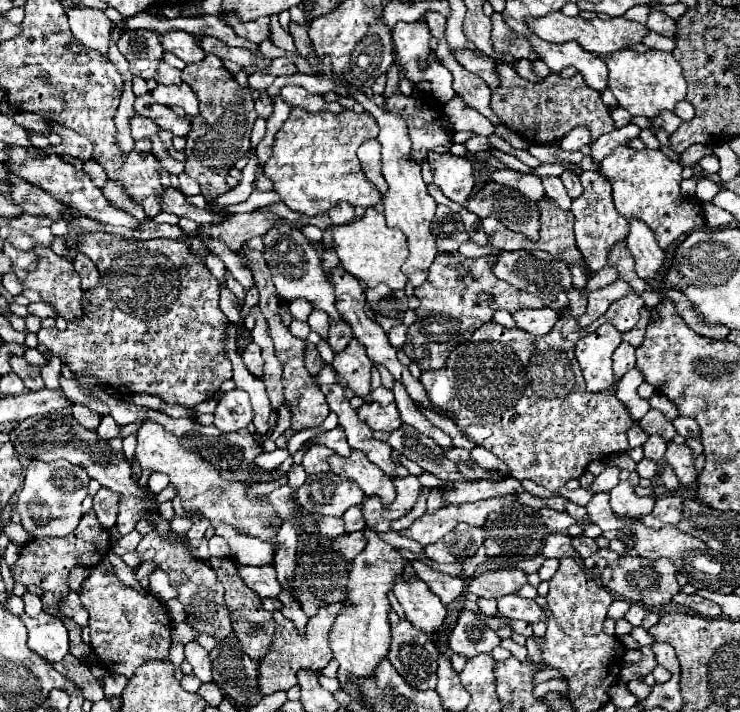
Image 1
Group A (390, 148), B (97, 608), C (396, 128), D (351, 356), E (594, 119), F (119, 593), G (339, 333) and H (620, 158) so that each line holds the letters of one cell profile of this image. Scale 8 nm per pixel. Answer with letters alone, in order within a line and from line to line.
A C
B F
D
E
G
H

